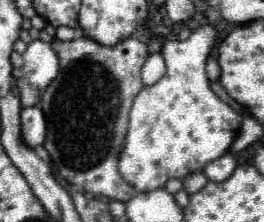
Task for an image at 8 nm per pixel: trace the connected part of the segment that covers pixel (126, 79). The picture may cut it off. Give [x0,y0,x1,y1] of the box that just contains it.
[40,36,148,202]

